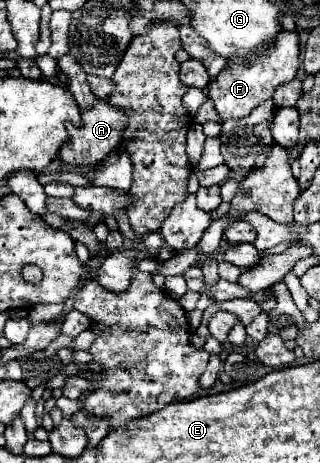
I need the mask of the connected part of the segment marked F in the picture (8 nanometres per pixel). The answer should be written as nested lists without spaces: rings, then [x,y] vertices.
[[[282,30],[282,36],[278,36],[278,40],[274,40],[272,48],[262,52],[262,56],[254,56],[254,60],[250,60],[250,64],[242,64],[240,60],[230,60],[230,64],[222,70],[222,76],[210,80],[208,96],[214,100],[214,108],[222,122],[242,120],[242,118],[248,118],[250,112],[258,104],[268,100],[280,84],[294,80],[298,66],[300,66],[298,34]]]

